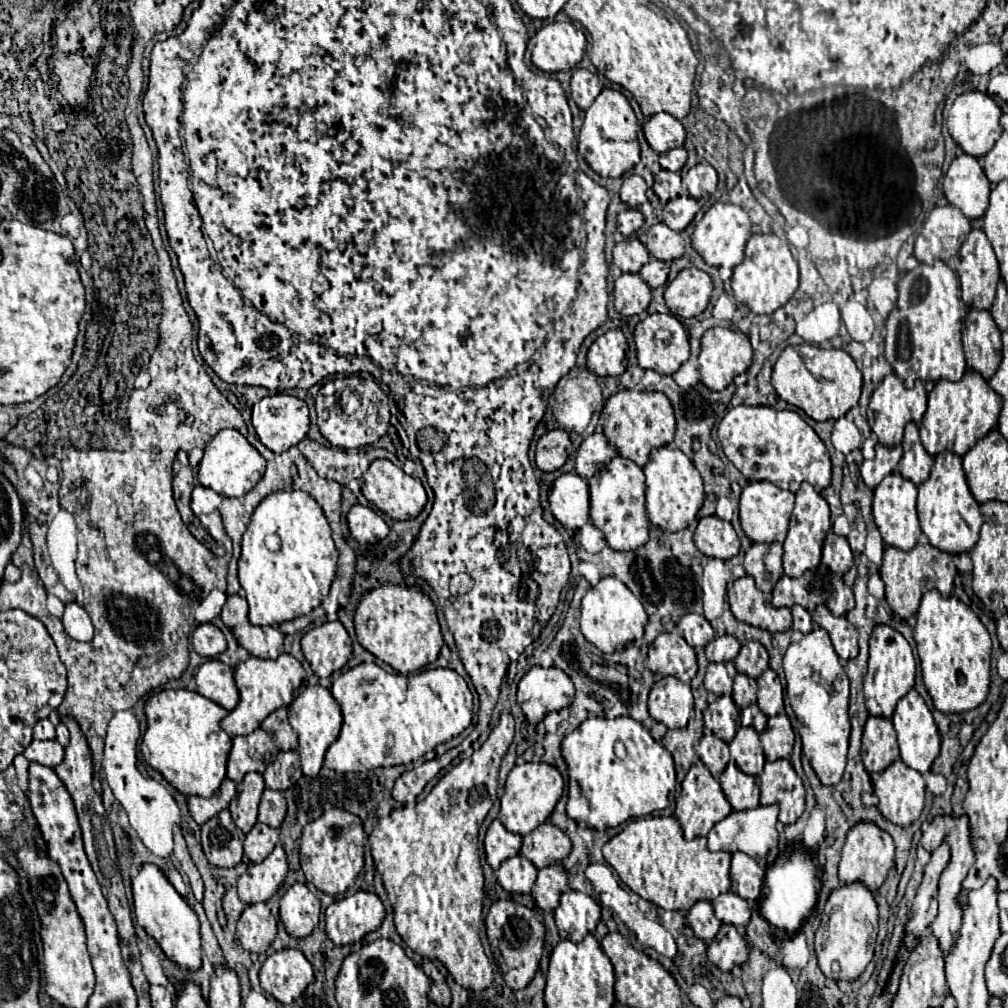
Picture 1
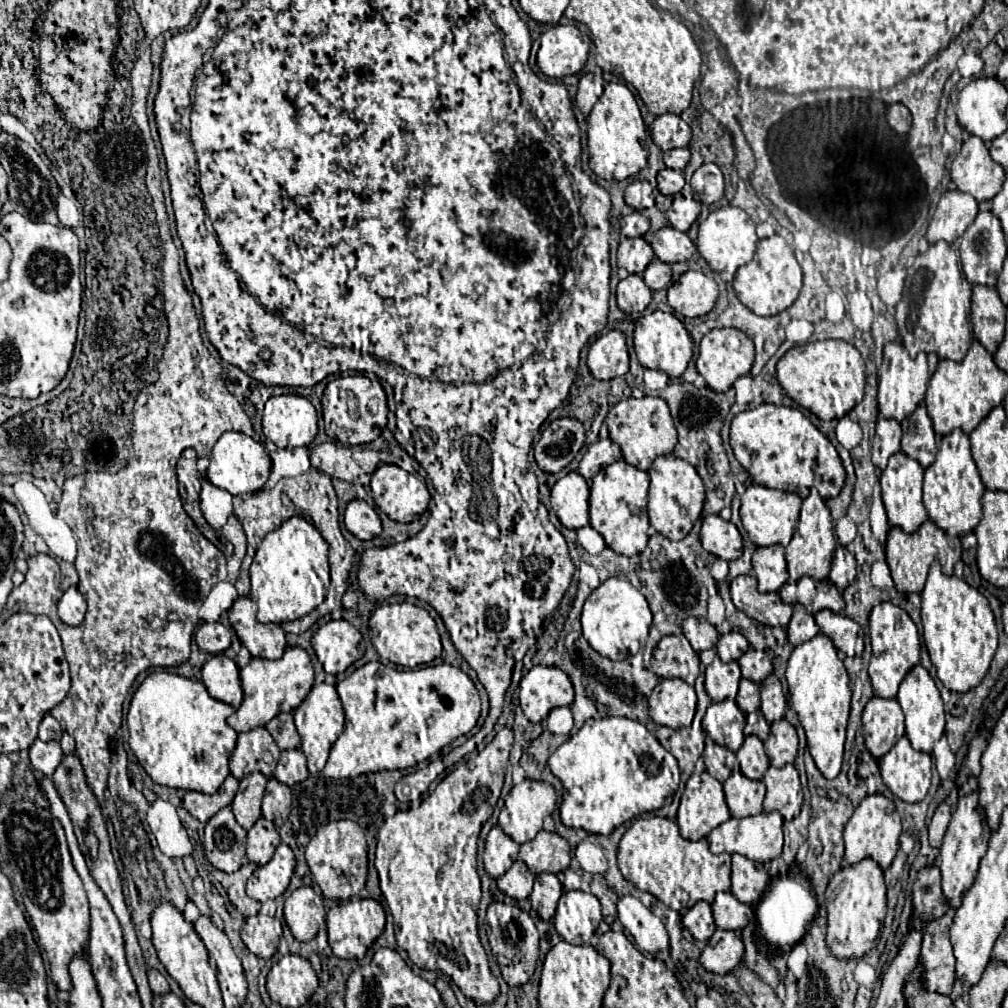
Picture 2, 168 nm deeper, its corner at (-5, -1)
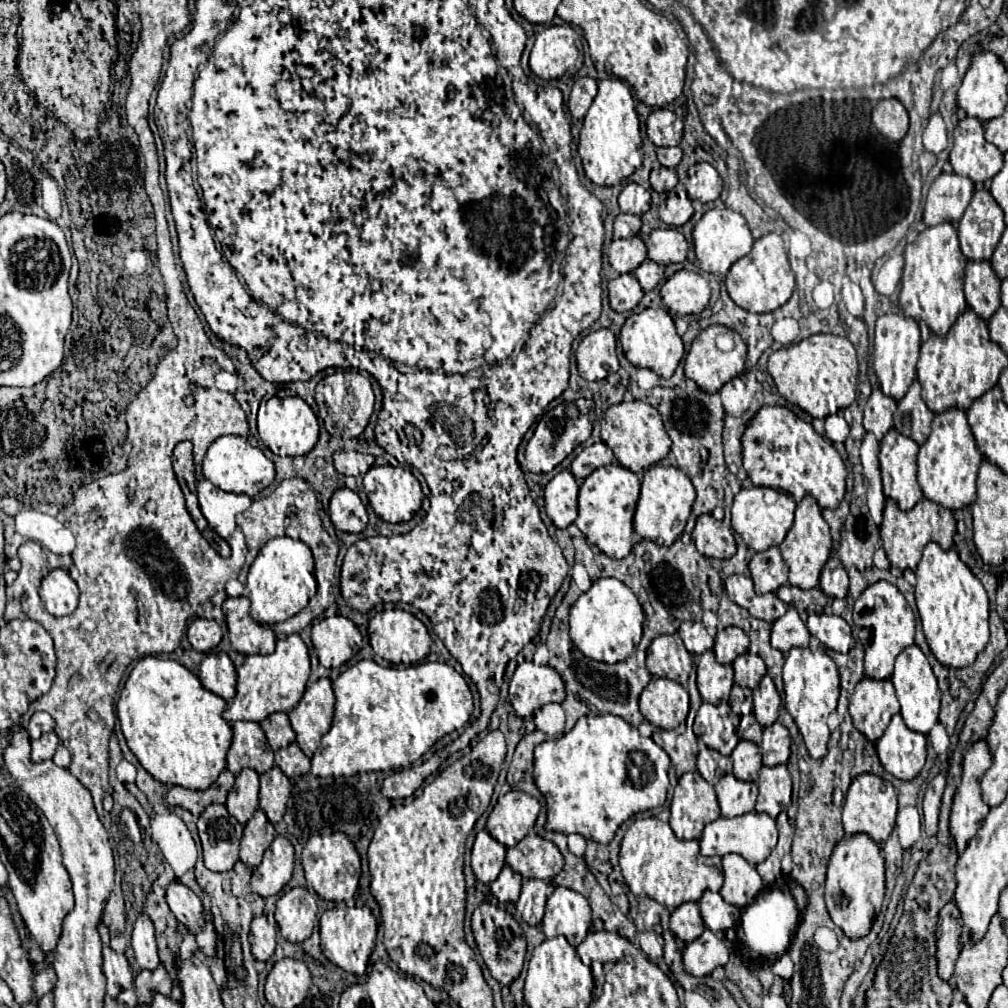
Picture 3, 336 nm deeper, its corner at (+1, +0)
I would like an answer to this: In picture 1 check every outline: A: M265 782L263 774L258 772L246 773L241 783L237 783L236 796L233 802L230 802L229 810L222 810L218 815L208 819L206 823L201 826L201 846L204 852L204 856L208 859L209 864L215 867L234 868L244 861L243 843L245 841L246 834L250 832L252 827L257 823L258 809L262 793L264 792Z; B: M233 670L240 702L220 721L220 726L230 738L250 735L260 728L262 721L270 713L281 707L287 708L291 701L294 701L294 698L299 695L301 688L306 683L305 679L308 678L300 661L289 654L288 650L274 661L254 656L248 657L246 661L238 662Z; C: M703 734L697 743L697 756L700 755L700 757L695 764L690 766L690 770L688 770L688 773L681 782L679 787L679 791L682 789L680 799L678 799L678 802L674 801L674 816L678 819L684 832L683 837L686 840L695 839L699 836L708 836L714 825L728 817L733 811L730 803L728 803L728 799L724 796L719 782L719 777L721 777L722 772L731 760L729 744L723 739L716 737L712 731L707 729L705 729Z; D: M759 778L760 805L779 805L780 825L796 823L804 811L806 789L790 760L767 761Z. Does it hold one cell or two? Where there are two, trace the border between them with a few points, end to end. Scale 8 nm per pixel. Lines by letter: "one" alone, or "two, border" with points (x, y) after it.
A: two, border (229, 810), (231, 819), (245, 834)
B: one
C: two, border (698, 761), (707, 770), (718, 780)
D: one

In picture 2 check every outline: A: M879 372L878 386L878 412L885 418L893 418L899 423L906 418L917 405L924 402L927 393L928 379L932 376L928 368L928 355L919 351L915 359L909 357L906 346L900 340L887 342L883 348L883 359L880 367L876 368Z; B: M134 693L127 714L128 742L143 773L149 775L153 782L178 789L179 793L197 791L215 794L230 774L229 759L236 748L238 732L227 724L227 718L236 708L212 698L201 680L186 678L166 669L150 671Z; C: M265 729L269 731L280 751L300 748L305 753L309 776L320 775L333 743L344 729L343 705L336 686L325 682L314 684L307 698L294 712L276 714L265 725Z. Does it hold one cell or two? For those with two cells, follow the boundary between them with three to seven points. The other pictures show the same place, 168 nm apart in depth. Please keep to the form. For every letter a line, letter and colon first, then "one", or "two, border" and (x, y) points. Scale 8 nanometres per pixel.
A: one
B: one
C: two, border (292, 713), (293, 722), (300, 737), (300, 747)

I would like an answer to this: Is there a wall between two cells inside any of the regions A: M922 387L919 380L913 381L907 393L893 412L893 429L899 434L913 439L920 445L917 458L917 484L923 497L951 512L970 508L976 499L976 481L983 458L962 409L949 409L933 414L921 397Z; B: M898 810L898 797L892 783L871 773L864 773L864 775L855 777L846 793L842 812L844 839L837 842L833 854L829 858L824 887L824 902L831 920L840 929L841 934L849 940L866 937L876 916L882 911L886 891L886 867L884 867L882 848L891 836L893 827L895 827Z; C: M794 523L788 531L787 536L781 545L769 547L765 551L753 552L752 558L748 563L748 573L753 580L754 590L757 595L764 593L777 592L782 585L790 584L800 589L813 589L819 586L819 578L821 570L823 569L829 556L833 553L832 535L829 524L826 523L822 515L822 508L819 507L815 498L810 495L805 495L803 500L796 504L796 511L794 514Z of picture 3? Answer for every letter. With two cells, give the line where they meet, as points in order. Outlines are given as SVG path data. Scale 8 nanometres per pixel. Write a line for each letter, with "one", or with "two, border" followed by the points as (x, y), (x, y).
A: two, border (934, 414), (930, 432), (922, 445)
B: two, border (844, 838), (857, 832), (864, 832), (882, 847)
C: two, border (778, 545), (780, 555), (787, 570), (788, 583)

